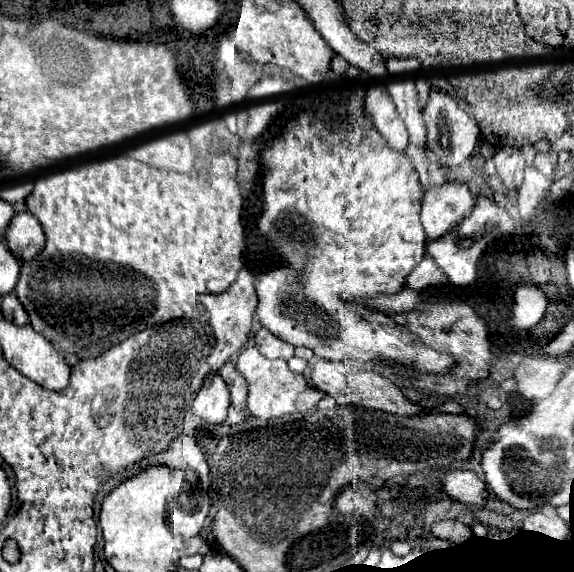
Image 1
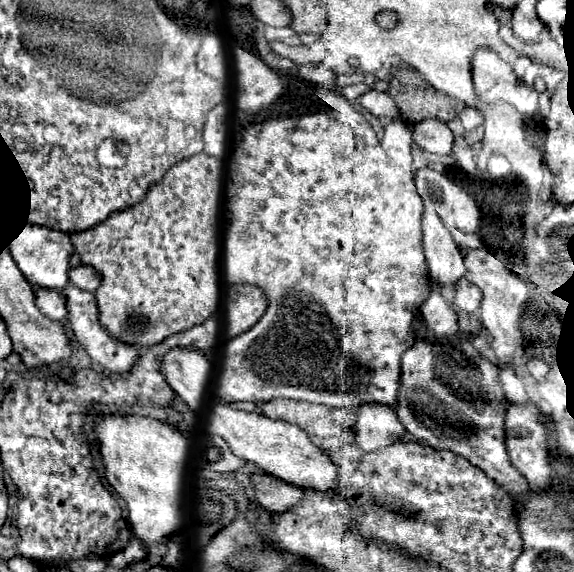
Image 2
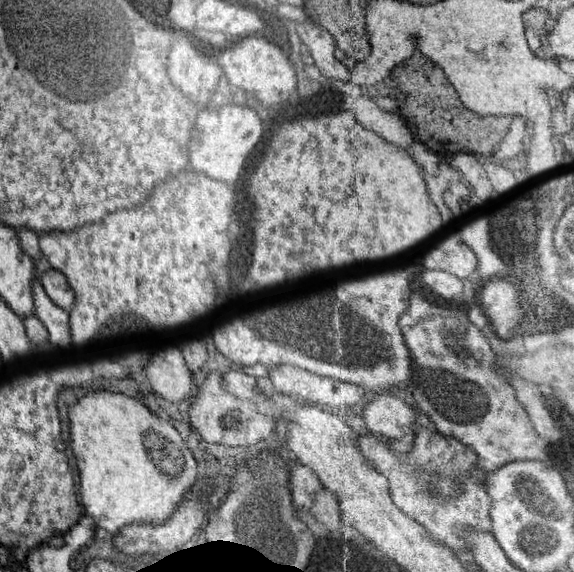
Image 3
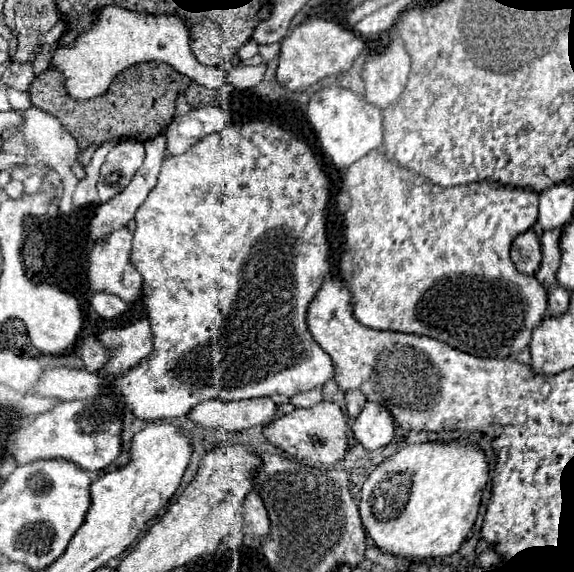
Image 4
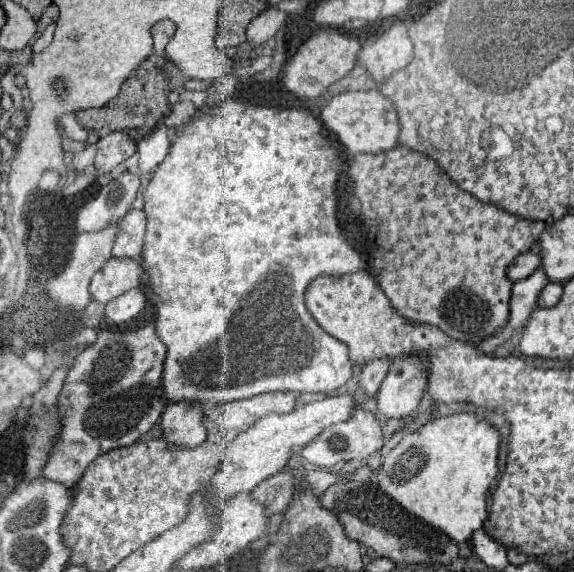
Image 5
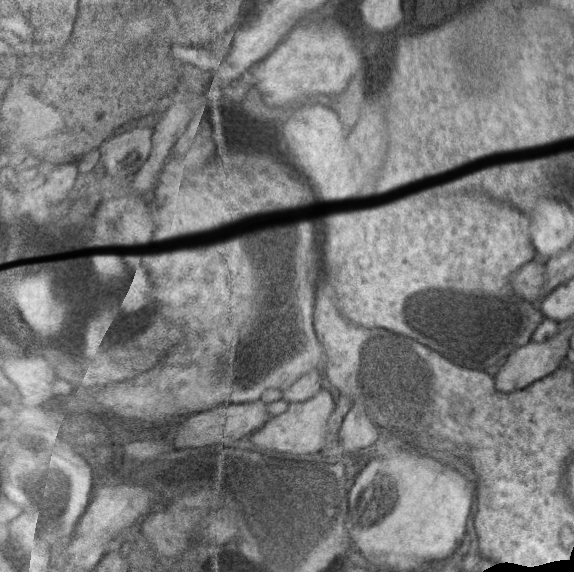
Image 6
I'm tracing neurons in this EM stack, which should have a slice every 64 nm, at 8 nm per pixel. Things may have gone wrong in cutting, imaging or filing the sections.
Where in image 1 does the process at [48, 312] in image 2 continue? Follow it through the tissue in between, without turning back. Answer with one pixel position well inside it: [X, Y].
[12, 308]

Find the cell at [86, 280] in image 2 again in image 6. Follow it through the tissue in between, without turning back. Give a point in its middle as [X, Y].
[529, 281]

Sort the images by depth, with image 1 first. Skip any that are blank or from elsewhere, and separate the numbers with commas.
1, 6, 4, 3, 5, 2

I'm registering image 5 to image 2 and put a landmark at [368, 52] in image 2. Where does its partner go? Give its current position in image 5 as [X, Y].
[181, 62]

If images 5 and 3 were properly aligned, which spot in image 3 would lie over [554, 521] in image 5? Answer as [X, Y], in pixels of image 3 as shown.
[11, 501]

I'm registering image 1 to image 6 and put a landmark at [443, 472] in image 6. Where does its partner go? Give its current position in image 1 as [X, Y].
[120, 482]

